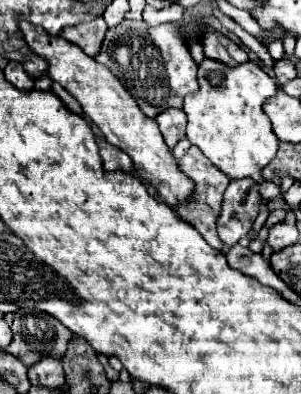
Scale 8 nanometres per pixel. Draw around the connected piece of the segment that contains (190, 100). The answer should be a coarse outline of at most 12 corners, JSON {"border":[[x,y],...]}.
{"border":[[204,58],[186,138],[228,178],[278,152],[262,112],[276,82]]}

